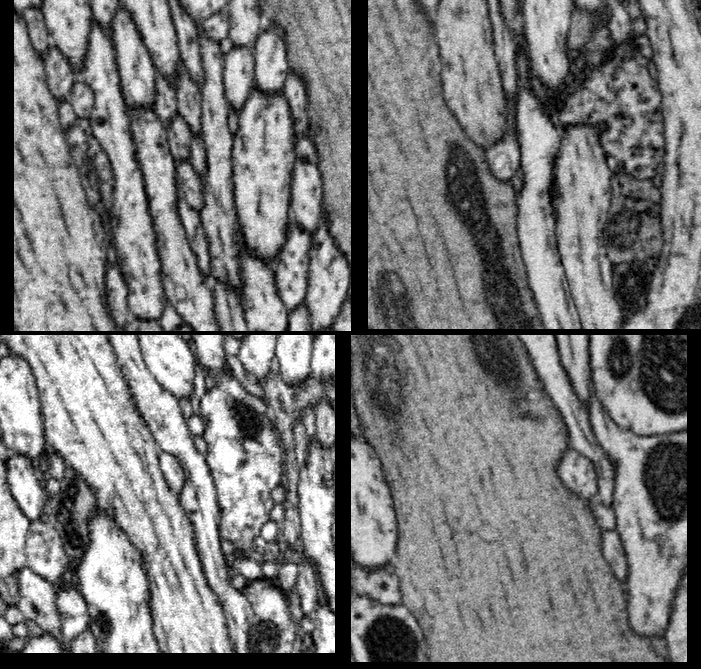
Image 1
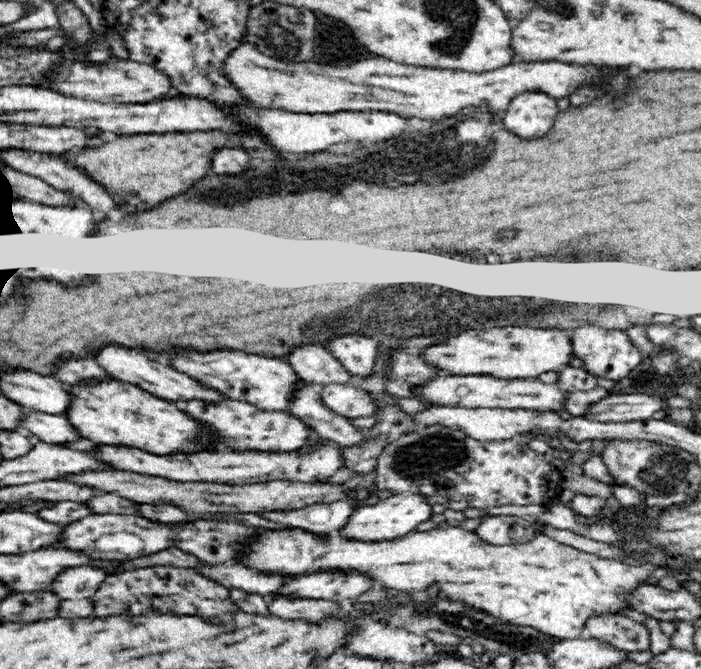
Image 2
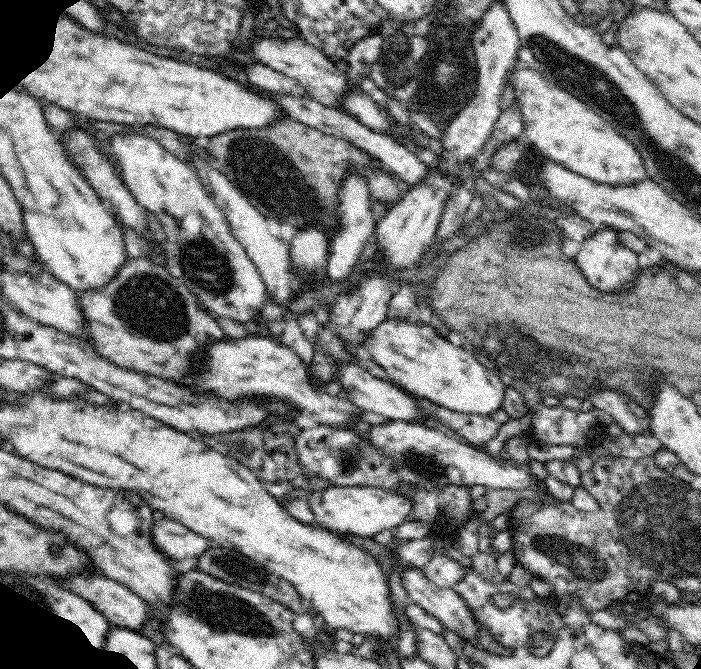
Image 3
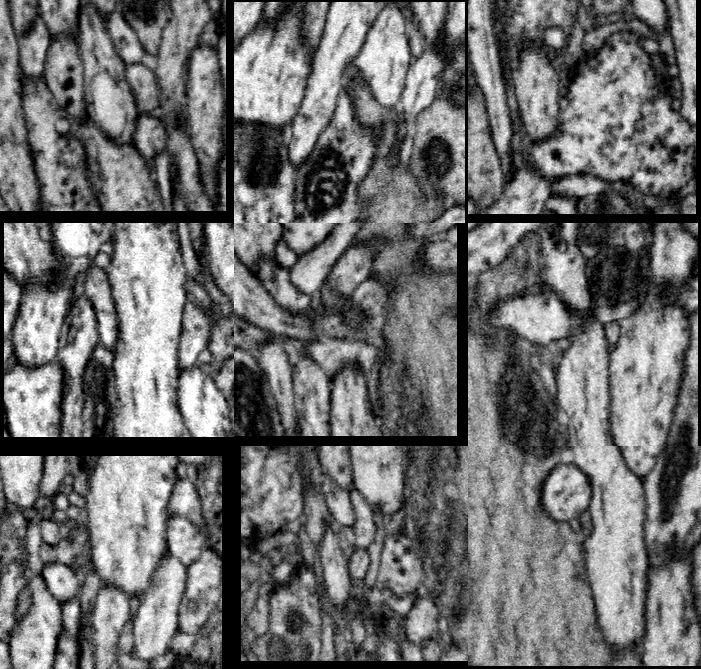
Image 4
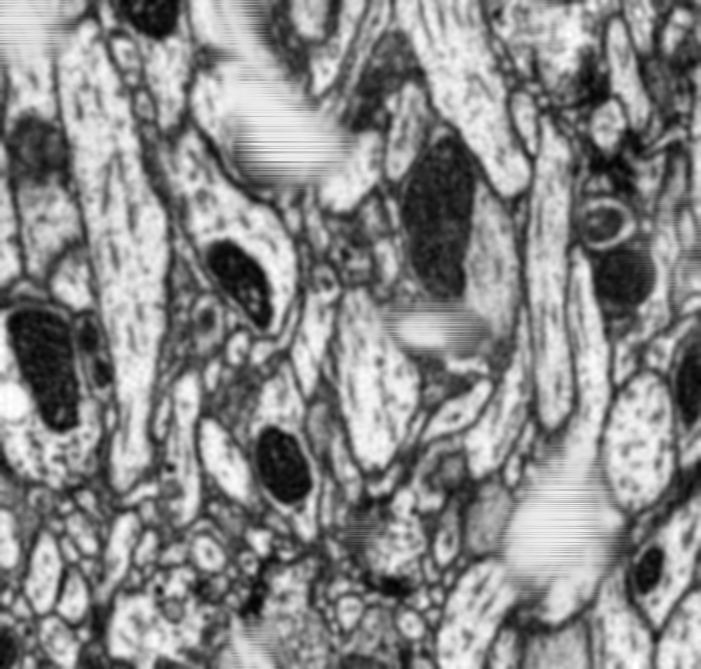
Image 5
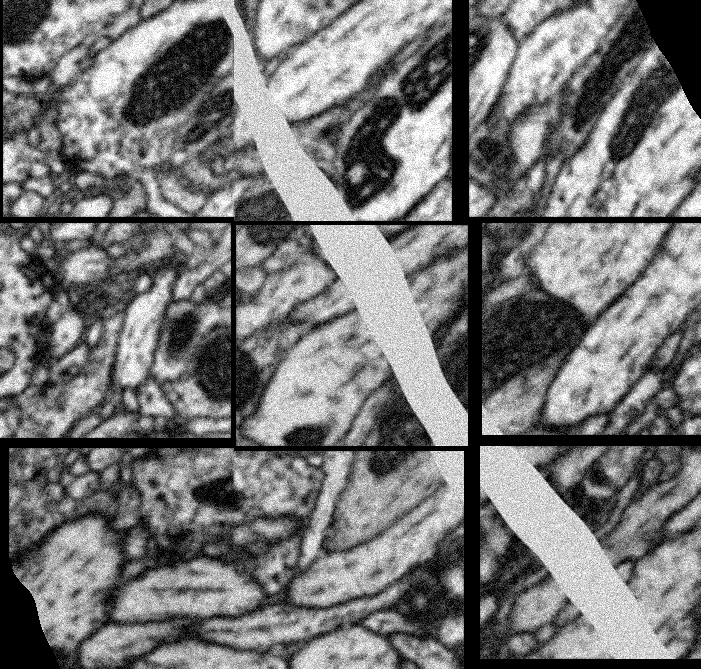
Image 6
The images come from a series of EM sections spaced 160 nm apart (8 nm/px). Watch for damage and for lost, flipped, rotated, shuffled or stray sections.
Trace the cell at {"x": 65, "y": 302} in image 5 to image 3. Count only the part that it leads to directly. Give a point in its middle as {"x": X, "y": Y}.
{"x": 182, "y": 544}

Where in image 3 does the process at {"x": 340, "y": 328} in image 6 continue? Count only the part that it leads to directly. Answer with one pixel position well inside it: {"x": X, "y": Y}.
{"x": 416, "y": 358}

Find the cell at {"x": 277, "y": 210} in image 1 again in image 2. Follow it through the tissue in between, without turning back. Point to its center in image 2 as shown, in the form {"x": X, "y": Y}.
{"x": 113, "y": 414}

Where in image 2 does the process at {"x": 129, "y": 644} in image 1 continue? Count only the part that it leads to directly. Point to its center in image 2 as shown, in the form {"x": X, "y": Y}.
{"x": 550, "y": 586}

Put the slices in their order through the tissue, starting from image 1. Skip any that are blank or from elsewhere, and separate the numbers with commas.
1, 2, 4, 3, 5, 6

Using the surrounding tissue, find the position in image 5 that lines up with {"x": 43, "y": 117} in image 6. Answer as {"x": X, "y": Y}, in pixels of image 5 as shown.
{"x": 15, "y": 477}

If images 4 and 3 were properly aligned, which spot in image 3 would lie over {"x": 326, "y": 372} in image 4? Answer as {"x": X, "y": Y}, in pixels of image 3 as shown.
{"x": 384, "y": 372}

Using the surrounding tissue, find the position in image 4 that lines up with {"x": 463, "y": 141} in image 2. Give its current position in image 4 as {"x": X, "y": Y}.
{"x": 542, "y": 420}

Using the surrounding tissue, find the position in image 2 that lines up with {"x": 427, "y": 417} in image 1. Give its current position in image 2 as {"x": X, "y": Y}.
{"x": 453, "y": 245}

